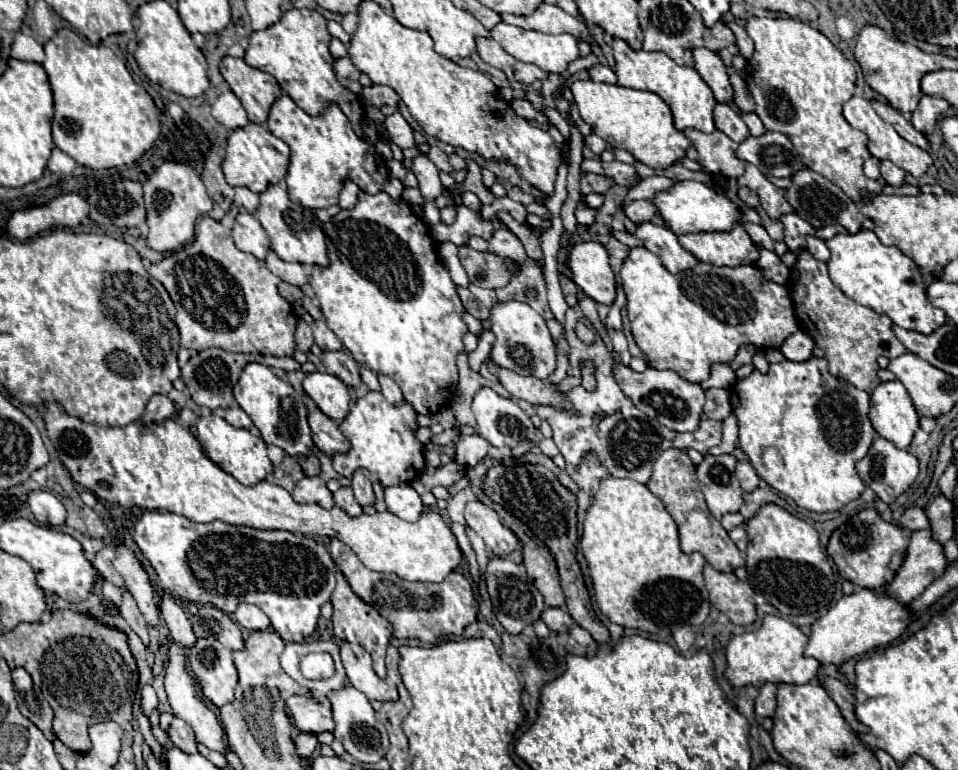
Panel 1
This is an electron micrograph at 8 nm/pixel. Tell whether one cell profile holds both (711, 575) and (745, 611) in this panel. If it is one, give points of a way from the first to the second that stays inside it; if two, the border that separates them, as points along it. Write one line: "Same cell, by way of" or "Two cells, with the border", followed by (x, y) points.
Same cell, by way of (737, 591)

